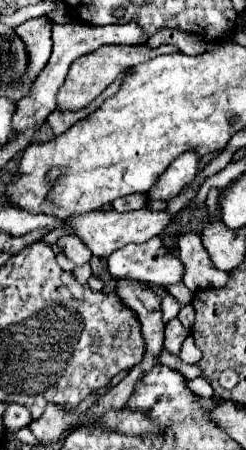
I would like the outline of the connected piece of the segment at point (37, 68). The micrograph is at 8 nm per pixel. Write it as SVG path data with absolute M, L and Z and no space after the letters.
M36 17L36 19L30 19L16 27L16 33L22 37L22 41L28 47L28 55L30 55L28 75L32 79L44 69L44 65L48 63L48 57L52 53L50 27L52 27L52 23L48 21L48 17Z

